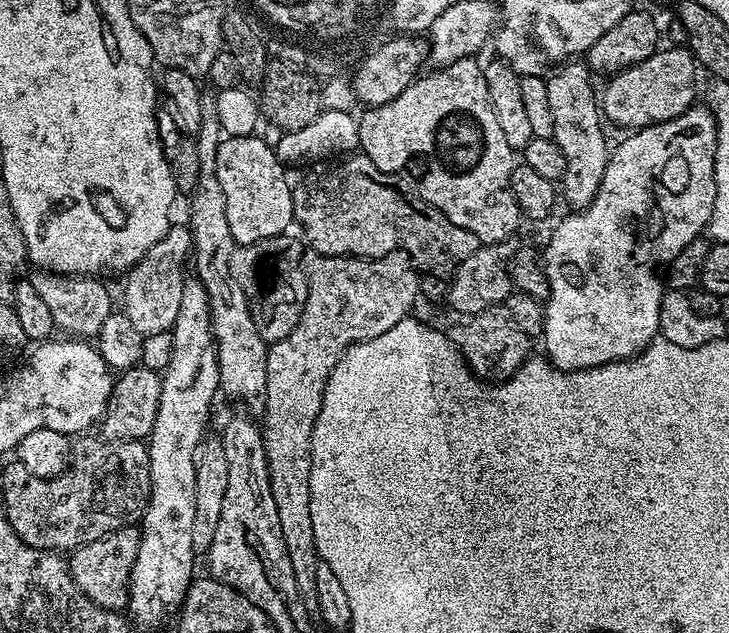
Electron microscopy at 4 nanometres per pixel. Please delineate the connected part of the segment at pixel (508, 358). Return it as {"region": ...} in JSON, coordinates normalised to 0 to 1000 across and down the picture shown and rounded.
{"region":[[[668,487],[630,509],[632,512],[623,513],[617,523],[617,536],[657,599],[665,603],[697,600],[726,567],[727,532],[702,507],[695,487]]]}

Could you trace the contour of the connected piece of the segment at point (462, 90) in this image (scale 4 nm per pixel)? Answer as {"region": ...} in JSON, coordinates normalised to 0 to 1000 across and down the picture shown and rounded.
{"region":[[[653,92],[630,95],[621,101],[599,106],[598,114],[578,118],[565,128],[546,155],[517,171],[505,171],[501,183],[492,185],[492,239],[519,262],[519,269],[534,275],[554,272],[561,265],[572,284],[569,302],[575,314],[595,325],[623,357],[645,363],[660,387],[679,385],[698,378],[697,373],[716,349],[716,336],[702,305],[702,267],[705,237],[694,224],[672,161],[672,142],[667,142],[667,123],[660,96]]]}

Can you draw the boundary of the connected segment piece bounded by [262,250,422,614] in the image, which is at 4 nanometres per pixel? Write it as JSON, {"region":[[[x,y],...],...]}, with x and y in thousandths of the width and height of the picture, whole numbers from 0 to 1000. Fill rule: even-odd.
{"region":[[[422,395],[417,400],[416,420],[422,463],[417,488],[409,502],[409,515],[403,515],[403,521],[398,521],[392,534],[372,539],[365,566],[359,681],[368,725],[368,754],[376,780],[376,801],[381,804],[381,825],[387,829],[387,852],[392,855],[392,875],[403,900],[403,919],[409,919],[409,938],[420,964],[424,970],[433,970],[439,965],[433,908],[442,888],[431,856],[431,823],[425,820],[425,742],[431,673],[442,648],[447,603],[475,551],[491,540],[519,534],[519,528],[529,528],[535,515],[546,515],[546,509],[551,509],[564,494],[560,491],[569,483],[571,466],[573,471],[579,461],[579,436],[558,398],[536,398],[503,411],[501,404],[443,404]]]}

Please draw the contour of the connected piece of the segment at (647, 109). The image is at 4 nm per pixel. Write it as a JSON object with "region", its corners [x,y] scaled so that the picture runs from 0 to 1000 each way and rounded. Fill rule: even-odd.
{"region":[[[923,71],[901,77],[897,87],[893,87],[883,98],[872,100],[856,112],[845,115],[830,133],[829,145],[823,152],[823,166],[827,185],[850,199],[871,205],[885,202],[894,196],[905,196],[908,191],[918,191],[919,186],[927,186],[938,179],[941,172],[951,169],[955,152],[955,114],[957,103],[949,88],[949,82],[941,73]]]}

